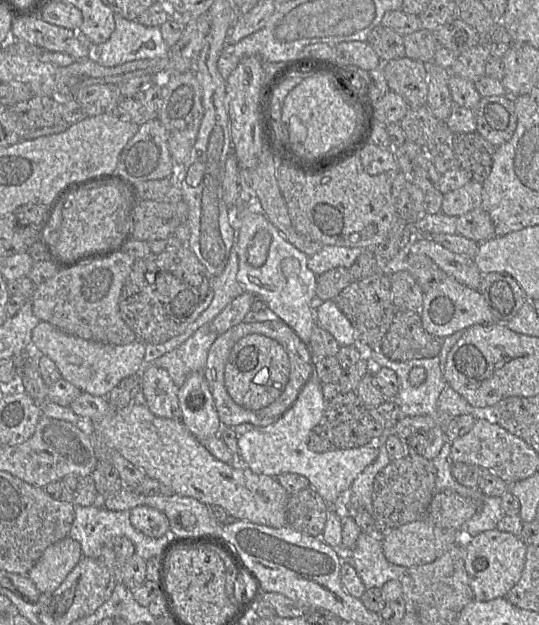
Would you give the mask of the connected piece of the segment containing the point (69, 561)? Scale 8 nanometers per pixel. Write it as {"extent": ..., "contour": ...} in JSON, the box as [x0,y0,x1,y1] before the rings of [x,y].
{"extent":[27,537,82,594],"contour":[[[65,537],[44,551],[27,577],[34,582],[41,594],[52,594],[82,557],[80,543]]]}

